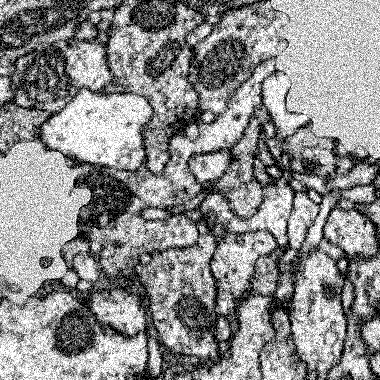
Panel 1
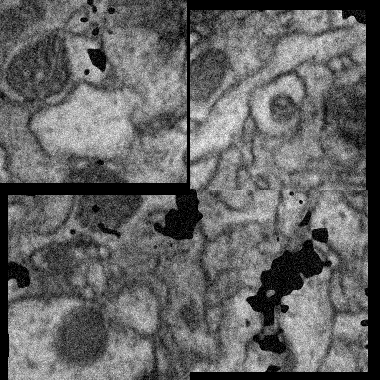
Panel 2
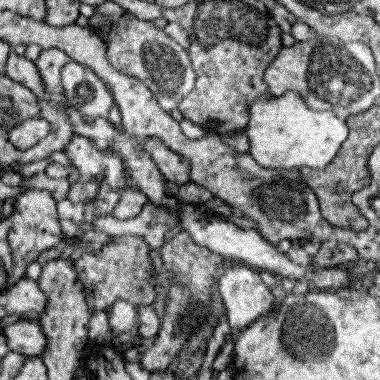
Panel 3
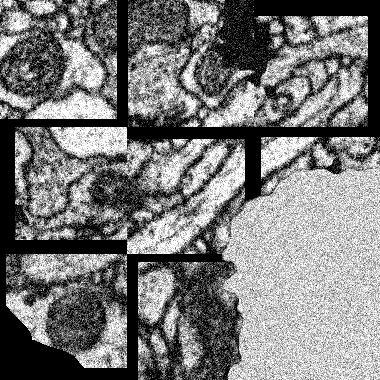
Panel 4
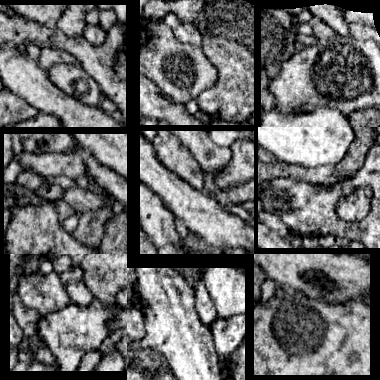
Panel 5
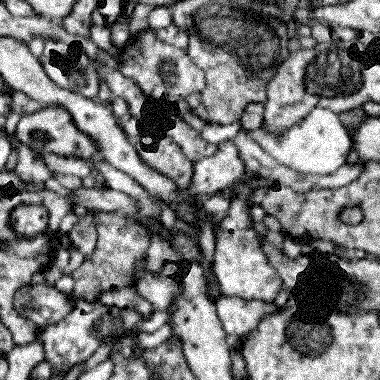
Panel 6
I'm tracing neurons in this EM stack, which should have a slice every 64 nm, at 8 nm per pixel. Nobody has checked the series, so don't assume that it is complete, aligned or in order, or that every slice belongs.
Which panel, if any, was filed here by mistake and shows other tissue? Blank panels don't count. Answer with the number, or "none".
none

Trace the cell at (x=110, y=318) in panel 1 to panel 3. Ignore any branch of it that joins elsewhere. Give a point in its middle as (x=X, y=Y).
(x=247, y=296)

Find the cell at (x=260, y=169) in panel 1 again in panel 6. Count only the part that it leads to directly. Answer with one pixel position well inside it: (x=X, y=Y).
(x=84, y=234)

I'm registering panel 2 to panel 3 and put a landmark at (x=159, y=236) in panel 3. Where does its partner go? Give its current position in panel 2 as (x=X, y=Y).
(x=208, y=227)

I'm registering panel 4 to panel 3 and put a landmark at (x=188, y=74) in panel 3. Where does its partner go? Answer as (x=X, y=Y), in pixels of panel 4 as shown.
(x=192, y=74)

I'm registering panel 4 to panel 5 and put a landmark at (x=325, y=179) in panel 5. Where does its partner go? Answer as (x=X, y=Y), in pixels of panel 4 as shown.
(x=73, y=172)

